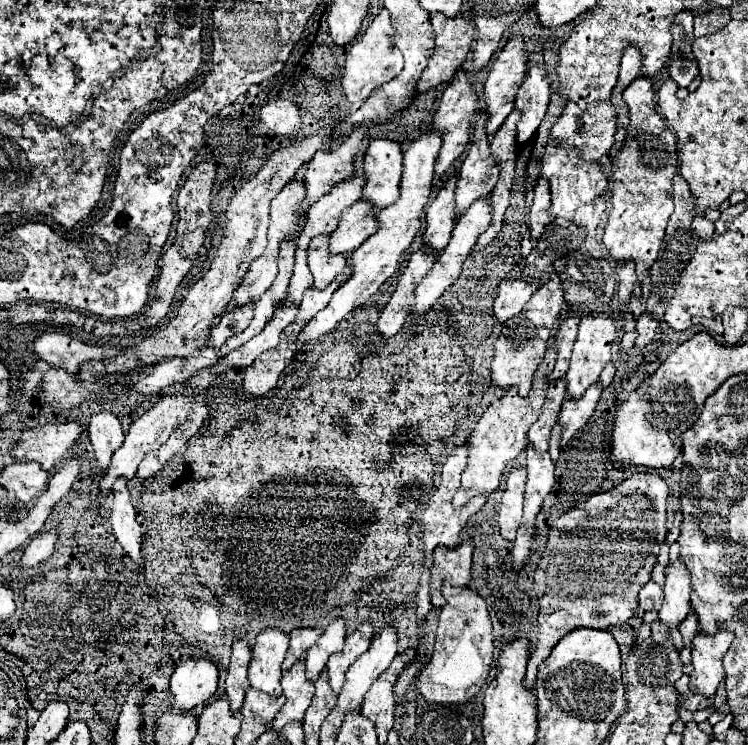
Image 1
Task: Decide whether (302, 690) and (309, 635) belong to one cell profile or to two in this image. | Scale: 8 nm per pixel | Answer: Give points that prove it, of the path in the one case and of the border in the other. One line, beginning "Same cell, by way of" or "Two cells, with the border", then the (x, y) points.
Two cells, with the border (282, 672), (287, 672), (287, 670), (290, 670), (293, 667), (293, 664), (297, 662), (297, 660), (304, 659)

